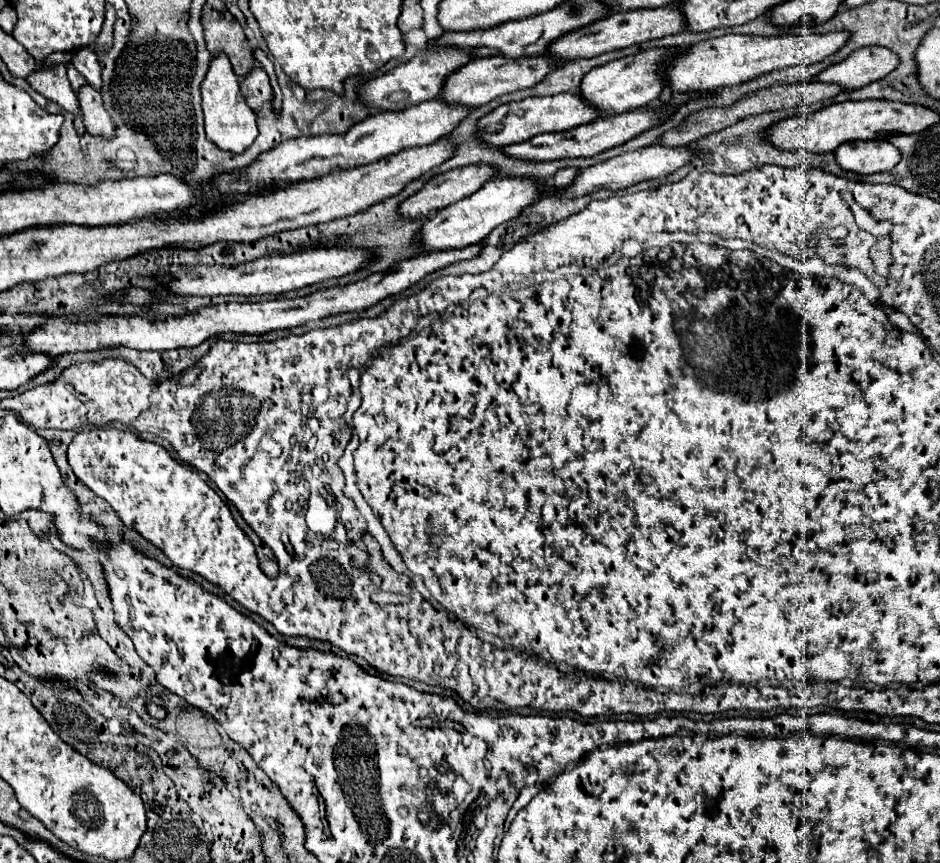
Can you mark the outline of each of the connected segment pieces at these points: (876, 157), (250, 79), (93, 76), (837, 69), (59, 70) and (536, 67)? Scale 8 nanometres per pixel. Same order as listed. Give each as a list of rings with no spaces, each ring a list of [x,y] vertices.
[[[864,140],[864,142],[846,142],[834,150],[836,162],[842,170],[856,174],[874,174],[892,170],[900,152],[888,140]]]
[[[256,66],[252,68],[252,72],[240,80],[240,88],[242,88],[242,94],[248,102],[248,106],[256,112],[264,100],[268,100],[272,96],[272,86],[270,86],[270,80],[268,80],[268,74],[262,66]]]
[[[78,48],[72,54],[72,64],[88,80],[90,86],[94,86],[96,90],[100,90],[100,86],[102,86],[102,80],[100,80],[100,64],[96,60],[96,54],[90,48]]]
[[[864,46],[852,52],[846,60],[828,66],[816,76],[816,82],[838,84],[844,90],[856,90],[874,80],[884,78],[898,66],[898,56],[882,46]]]
[[[42,64],[36,72],[32,72],[32,76],[26,76],[26,80],[36,92],[46,96],[48,100],[60,104],[64,110],[72,114],[80,114],[76,94],[66,78],[66,68],[62,64],[54,64],[54,66]]]
[[[492,56],[492,58],[480,58],[480,60],[470,60],[468,64],[460,66],[456,72],[452,72],[444,80],[444,88],[438,96],[438,100],[446,104],[462,104],[468,108],[476,108],[482,104],[488,104],[494,98],[500,98],[504,94],[530,88],[538,84],[548,72],[550,64],[554,60],[548,56],[532,56],[532,58],[504,58],[504,56]]]

